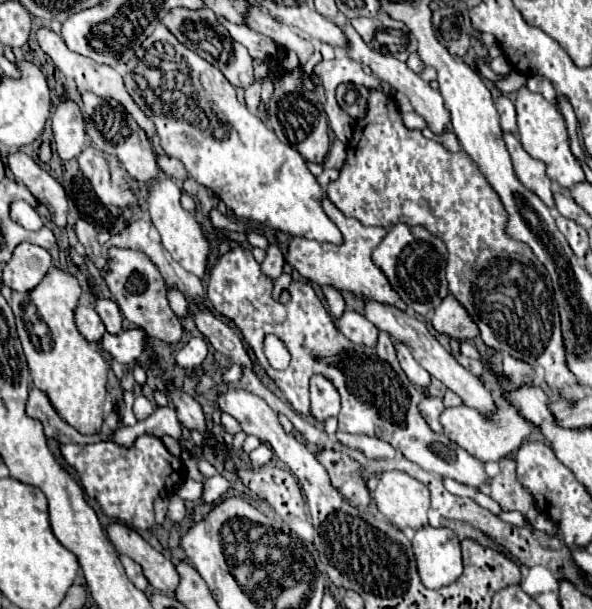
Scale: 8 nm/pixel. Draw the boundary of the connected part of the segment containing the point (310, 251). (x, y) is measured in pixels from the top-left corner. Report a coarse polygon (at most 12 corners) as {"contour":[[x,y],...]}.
{"contour":[[321,206],[343,242],[297,236],[285,258],[311,284],[407,304],[371,262],[387,230]]}

